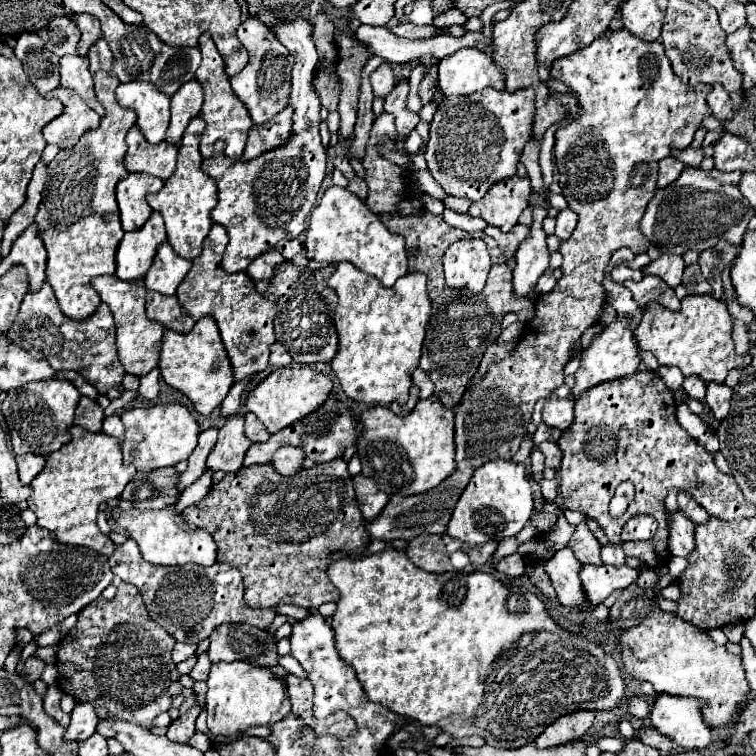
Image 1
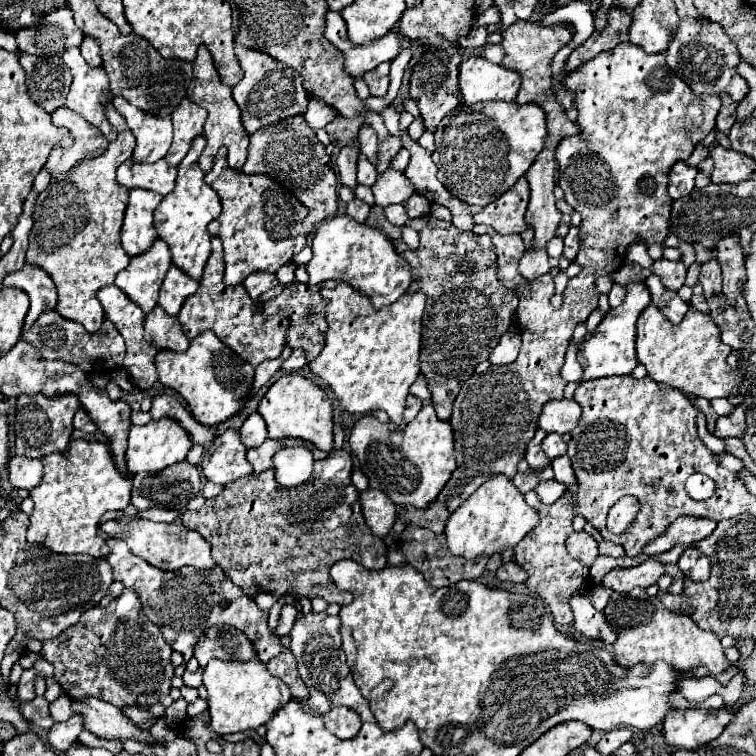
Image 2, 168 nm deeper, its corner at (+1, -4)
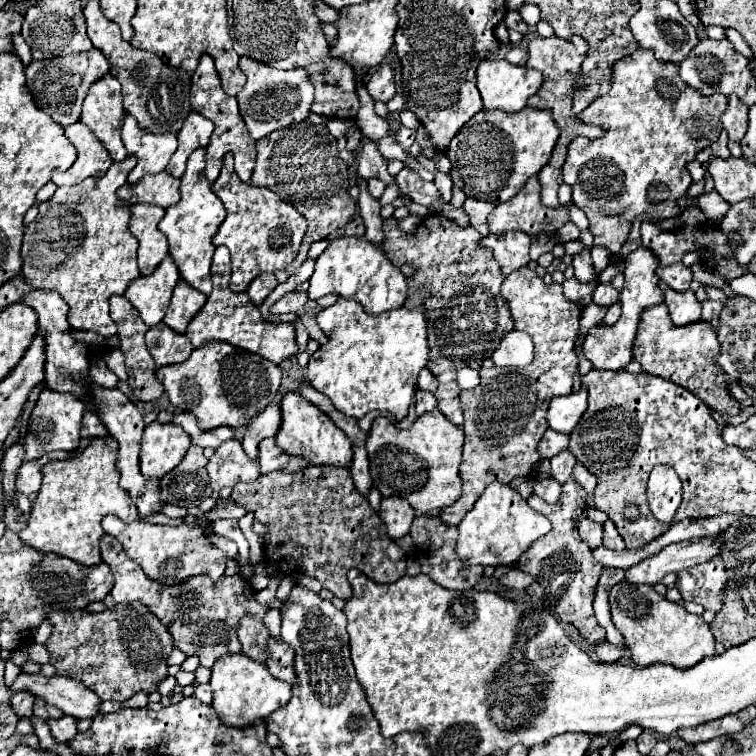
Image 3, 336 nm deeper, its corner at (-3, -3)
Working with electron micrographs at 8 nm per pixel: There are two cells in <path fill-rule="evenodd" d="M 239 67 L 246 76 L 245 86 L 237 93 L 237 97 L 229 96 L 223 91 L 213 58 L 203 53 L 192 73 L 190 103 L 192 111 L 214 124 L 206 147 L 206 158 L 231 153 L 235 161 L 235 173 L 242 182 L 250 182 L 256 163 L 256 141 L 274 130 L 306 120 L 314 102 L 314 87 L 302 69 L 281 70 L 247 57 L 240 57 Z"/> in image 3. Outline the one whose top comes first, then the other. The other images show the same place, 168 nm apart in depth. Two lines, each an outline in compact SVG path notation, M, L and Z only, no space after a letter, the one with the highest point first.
M208 54L201 55L200 62L192 73L191 83L190 103L192 111L205 116L214 124L213 134L211 134L209 145L206 147L206 158L215 158L215 156L225 156L225 154L231 153L235 161L235 173L242 182L250 182L256 163L256 141L249 136L236 97L229 96L223 91L213 58Z
M240 57L239 67L245 73L246 83L236 99L251 139L257 141L274 130L306 120L314 102L314 87L305 70L281 70L247 57Z

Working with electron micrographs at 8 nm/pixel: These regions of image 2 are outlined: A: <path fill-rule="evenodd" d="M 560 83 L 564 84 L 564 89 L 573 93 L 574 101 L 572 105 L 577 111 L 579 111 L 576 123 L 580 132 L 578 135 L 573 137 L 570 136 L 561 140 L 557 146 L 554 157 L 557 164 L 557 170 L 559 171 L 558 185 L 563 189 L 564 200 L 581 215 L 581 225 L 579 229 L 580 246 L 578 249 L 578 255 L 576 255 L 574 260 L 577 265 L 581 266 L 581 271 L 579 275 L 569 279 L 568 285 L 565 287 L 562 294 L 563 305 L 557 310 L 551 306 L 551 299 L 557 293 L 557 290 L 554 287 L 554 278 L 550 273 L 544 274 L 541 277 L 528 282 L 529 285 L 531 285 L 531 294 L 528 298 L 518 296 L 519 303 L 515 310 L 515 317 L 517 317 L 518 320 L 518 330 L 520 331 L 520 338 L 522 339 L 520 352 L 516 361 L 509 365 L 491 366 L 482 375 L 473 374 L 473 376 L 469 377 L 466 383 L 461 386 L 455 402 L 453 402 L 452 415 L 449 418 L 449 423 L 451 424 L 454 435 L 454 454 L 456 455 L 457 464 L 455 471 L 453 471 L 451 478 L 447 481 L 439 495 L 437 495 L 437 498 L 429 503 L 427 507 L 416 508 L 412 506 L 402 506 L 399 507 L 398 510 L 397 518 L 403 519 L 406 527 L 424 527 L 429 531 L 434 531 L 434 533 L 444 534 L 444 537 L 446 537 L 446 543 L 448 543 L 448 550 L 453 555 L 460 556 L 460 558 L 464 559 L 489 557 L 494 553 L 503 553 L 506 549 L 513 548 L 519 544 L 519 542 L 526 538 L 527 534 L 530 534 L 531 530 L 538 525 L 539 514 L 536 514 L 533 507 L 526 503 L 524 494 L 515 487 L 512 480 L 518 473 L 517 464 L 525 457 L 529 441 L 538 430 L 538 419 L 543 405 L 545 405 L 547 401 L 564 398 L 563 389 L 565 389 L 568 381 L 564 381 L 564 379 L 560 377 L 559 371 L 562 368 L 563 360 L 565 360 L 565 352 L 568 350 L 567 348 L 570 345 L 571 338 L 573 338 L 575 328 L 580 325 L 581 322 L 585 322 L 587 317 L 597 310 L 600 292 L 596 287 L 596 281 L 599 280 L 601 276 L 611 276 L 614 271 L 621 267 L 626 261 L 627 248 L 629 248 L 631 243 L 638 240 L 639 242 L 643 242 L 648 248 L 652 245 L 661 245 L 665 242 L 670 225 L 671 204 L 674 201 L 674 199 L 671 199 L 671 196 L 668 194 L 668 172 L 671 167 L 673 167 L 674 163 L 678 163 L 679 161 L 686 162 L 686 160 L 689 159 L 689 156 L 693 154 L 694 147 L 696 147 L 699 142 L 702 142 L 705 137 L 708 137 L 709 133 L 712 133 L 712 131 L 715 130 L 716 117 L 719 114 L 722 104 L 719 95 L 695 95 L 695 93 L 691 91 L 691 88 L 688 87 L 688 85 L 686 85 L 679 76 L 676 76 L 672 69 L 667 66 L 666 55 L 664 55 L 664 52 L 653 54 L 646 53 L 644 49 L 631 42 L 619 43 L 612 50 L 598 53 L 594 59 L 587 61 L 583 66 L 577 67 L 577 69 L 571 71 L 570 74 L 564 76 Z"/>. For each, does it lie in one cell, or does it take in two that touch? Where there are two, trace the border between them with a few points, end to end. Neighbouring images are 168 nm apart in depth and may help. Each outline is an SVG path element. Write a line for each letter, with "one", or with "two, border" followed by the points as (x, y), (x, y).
A: two, border (511, 480), (503, 473), (496, 473), (487, 478), (448, 517), (444, 533)

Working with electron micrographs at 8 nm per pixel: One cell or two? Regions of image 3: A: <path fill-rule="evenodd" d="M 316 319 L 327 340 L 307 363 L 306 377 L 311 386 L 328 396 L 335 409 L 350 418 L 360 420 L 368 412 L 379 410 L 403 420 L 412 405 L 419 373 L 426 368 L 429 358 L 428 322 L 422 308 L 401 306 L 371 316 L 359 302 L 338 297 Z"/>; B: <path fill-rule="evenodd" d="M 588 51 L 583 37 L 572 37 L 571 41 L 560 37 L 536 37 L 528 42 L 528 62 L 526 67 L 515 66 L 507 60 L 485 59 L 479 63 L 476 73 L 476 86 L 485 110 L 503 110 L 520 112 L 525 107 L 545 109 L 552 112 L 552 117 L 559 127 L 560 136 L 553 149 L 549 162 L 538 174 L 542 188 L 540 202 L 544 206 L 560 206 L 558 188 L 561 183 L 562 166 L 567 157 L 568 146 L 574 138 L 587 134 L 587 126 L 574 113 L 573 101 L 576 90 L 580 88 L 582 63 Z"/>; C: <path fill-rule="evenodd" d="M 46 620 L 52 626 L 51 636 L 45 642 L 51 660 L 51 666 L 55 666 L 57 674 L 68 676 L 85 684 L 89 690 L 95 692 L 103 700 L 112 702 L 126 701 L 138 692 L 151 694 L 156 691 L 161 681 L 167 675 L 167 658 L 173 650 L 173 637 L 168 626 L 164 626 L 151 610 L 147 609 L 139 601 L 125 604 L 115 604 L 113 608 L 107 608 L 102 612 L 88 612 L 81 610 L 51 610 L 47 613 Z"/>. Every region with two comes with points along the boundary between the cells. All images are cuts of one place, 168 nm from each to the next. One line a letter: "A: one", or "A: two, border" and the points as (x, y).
A: one
B: two, border (526, 67), (538, 70), (543, 77), (543, 81), (537, 91), (527, 100), (528, 106)
C: one

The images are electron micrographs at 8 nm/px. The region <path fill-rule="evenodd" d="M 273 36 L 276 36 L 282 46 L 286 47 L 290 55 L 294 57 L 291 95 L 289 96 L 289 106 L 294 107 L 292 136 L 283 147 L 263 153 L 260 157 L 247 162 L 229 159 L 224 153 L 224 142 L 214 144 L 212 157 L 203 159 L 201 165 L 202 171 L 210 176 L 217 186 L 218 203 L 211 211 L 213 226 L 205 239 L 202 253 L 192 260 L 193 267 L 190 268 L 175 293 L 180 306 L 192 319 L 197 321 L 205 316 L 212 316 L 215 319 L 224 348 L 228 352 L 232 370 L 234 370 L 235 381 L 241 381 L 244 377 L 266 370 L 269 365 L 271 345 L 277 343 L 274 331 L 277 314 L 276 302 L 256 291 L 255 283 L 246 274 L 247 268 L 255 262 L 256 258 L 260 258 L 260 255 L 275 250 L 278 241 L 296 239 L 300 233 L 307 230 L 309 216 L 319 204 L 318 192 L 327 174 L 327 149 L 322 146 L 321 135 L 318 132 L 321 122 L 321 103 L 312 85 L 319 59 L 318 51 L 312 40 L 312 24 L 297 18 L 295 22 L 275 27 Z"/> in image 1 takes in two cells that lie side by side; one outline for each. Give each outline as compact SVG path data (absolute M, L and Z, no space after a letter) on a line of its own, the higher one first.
M297 18L295 22L275 27L273 36L276 36L282 46L286 47L290 51L290 55L294 57L294 67L291 72L291 95L289 96L289 106L294 107L291 138L283 147L276 148L269 153L263 153L260 157L247 162L229 159L224 153L224 142L216 143L212 157L203 159L201 165L202 171L210 176L217 186L218 203L211 211L211 218L213 224L220 224L225 228L229 237L221 262L224 272L228 272L228 274L246 272L256 258L267 254L267 251L275 250L278 241L296 239L300 233L307 230L309 216L319 204L318 192L327 174L327 149L322 146L321 135L318 132L321 122L321 103L318 94L313 91L312 85L319 59L318 51L312 40L312 24Z
M213 224L202 253L192 260L193 267L180 283L175 297L192 319L197 321L205 316L215 319L234 370L234 380L241 381L244 377L266 370L269 365L271 345L277 343L274 331L277 305L273 299L256 291L255 283L246 272L224 272L221 262L228 240L225 228Z

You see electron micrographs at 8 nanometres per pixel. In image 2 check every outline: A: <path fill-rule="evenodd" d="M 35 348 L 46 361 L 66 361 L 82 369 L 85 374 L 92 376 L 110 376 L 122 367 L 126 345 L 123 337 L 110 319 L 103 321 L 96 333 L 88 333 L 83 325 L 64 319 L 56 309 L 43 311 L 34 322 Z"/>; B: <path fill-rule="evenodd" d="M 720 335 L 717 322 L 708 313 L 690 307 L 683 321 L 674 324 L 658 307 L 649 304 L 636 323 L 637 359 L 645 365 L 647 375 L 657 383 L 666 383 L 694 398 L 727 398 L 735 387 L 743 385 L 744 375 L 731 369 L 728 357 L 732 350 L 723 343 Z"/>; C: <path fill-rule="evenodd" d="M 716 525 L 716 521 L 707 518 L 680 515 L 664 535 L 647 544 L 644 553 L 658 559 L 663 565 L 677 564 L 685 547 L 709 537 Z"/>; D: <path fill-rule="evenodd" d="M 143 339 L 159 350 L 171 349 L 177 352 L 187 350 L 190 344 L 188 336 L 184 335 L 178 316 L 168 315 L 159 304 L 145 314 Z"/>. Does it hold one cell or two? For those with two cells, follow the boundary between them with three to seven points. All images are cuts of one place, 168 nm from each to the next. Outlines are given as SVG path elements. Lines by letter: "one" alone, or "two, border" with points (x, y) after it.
A: one
B: one
C: two, border (685, 546), (683, 544), (676, 544), (668, 550), (653, 556)
D: one

